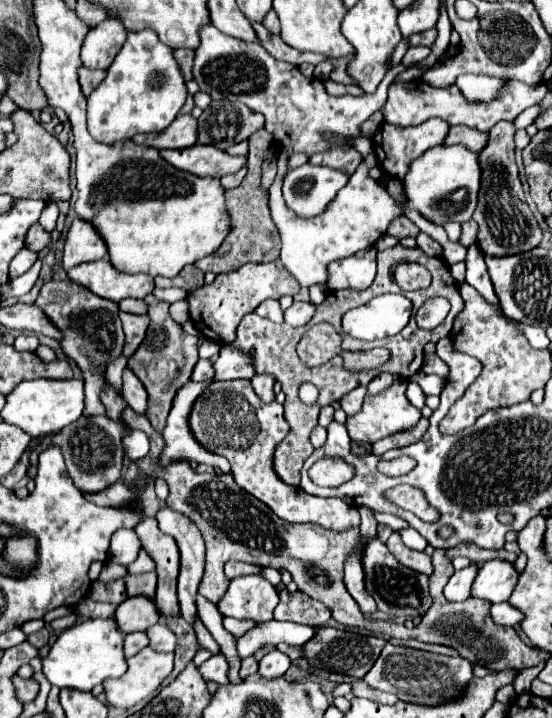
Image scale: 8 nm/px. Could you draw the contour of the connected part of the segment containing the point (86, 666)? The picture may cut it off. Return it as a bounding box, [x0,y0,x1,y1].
[43,618,127,692]

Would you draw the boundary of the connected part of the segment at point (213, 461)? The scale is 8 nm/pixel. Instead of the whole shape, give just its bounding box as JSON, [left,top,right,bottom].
[161,380,231,474]

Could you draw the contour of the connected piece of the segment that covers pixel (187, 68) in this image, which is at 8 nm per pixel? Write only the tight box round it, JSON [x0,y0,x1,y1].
[175,50,195,80]

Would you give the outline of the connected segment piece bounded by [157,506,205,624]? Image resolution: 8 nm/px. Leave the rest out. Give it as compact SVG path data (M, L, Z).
M165 506L165 508L161 508L157 512L157 522L159 522L161 532L173 536L177 546L179 546L179 552L181 552L181 572L179 572L179 580L177 580L177 596L179 596L179 604L181 604L181 616L189 624L193 624L193 618L197 618L195 594L197 594L197 586L201 582L203 566L205 566L205 544L201 540L201 532L197 532L197 526L187 516L181 516L179 512L173 512L169 506Z

